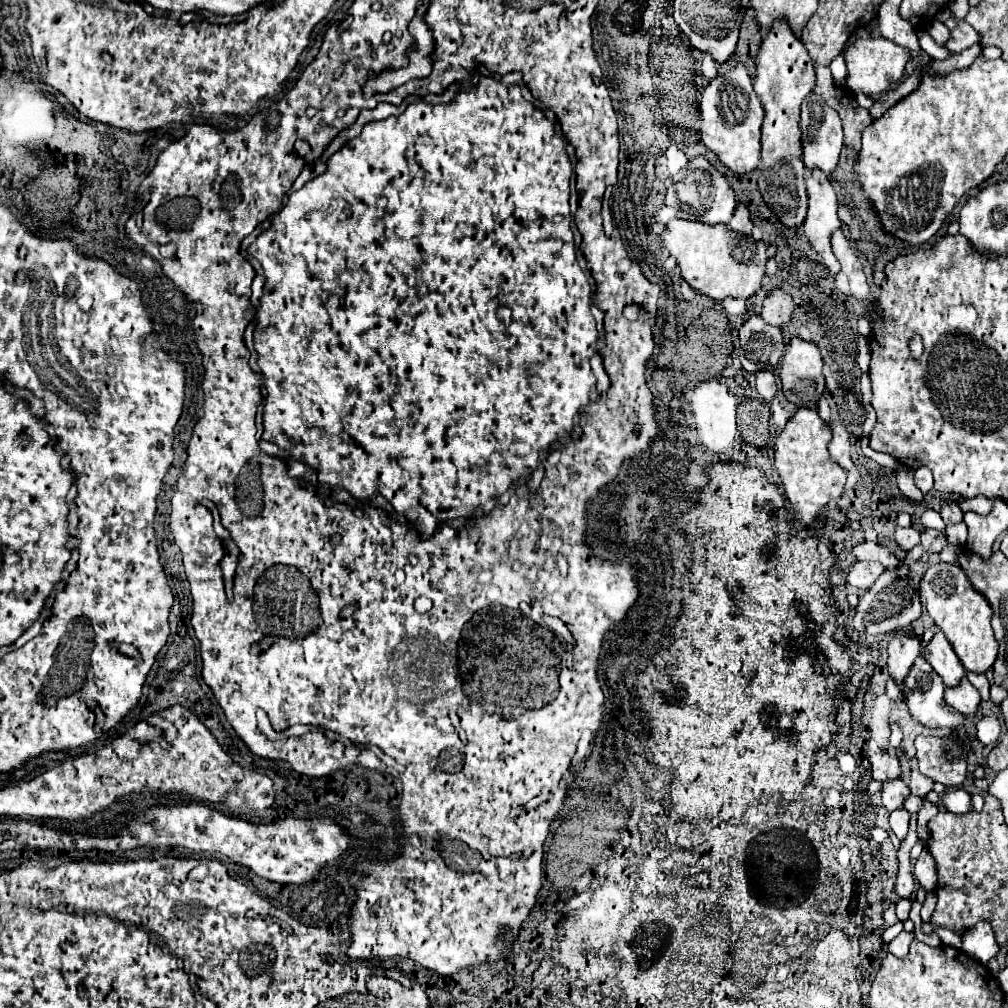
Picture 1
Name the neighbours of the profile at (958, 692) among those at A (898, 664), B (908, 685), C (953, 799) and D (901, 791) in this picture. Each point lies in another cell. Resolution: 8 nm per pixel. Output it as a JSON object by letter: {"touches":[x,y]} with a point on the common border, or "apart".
{"A":"apart","B":{"touches":[949,706]},"C":"apart","D":"apart"}

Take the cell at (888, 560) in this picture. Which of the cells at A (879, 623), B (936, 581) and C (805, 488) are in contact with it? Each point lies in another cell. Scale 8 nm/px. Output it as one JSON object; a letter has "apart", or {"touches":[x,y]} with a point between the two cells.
{"A":{"touches":[894,567]},"B":"apart","C":"apart"}

